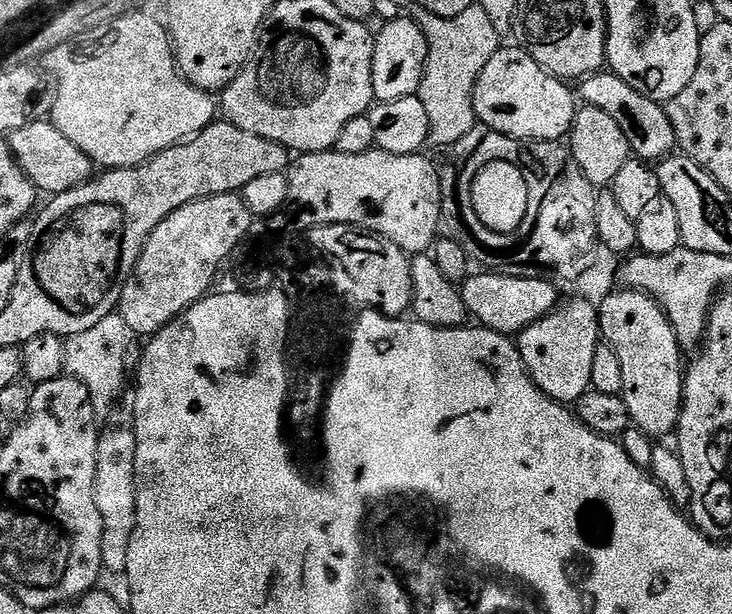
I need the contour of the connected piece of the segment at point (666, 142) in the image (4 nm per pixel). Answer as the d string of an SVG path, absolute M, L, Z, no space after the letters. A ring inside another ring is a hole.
M601 70L591 76L585 76L578 84L578 96L587 107L603 110L622 126L622 134L626 134L628 145L632 147L632 156L645 162L659 162L665 156L673 155L677 147L674 126L670 126L670 118L665 105L646 98L634 90L622 78L618 78L610 70Z

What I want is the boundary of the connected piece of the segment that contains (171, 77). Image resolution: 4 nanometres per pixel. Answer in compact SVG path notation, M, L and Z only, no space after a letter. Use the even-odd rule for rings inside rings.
M148 10L127 12L117 20L110 20L101 23L97 27L89 28L87 32L83 32L78 38L73 40L65 39L57 45L54 51L48 53L46 63L52 67L53 74L60 79L60 85L57 83L54 88L54 99L50 113L52 123L58 126L58 130L62 130L62 134L66 134L66 138L70 138L70 142L74 142L74 146L78 146L78 150L82 150L92 159L93 165L99 166L104 170L109 168L133 168L139 164L146 164L160 152L173 148L176 144L183 144L185 140L190 140L193 136L197 136L202 130L206 130L211 126L218 116L217 101L215 104L212 101L215 99L209 93L203 92L201 88L196 88L189 84L180 75L180 69L176 67L176 53L172 51L172 42L167 27L161 21L159 24L148 13Z

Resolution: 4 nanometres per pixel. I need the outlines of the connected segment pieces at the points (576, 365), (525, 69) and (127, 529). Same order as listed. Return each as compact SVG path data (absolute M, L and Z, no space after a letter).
M568 300L565 304L564 301L557 303L553 312L519 333L515 346L520 351L520 361L534 383L550 399L568 406L591 389L594 350L598 350L601 343L597 305L588 300Z
M519 46L501 47L499 52L486 62L486 70L478 78L472 91L474 114L481 125L485 124L492 132L500 136L509 136L512 140L532 140L531 142L560 142L571 133L572 123L578 111L578 96L567 83L558 76L551 76L530 54Z
M131 427L101 431L94 474L94 502L102 514L102 562L107 571L123 573L136 525L136 434Z

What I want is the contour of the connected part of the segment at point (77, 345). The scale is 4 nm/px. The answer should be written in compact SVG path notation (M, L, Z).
M119 311L111 312L98 326L67 337L64 346L64 371L86 386L92 395L97 421L104 422L124 388L124 363L128 360L130 331Z

